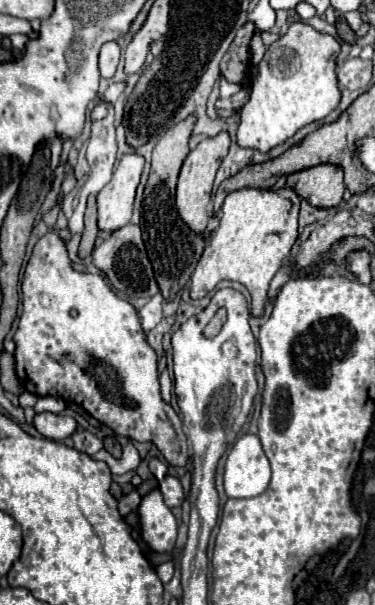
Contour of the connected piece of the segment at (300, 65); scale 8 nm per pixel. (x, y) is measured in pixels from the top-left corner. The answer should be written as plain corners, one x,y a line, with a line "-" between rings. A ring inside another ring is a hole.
292,22
288,32
268,46
256,66
250,100
240,110
238,146
270,152
284,144
302,126
326,118
340,104
340,86
336,80
336,58
340,42
330,34
320,34
306,22

